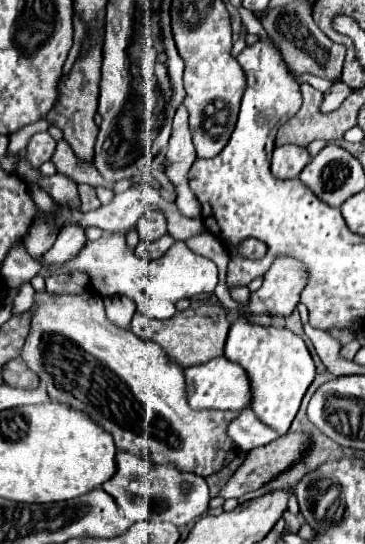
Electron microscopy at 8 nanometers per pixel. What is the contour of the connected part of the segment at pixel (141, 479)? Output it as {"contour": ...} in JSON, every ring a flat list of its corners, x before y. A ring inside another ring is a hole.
{"contour":[[119,451,115,475,103,483,103,489,115,499,119,511,129,521,167,521,173,525,187,525,201,517,209,507,207,481,193,473,181,473,173,465,155,465,151,459]]}

